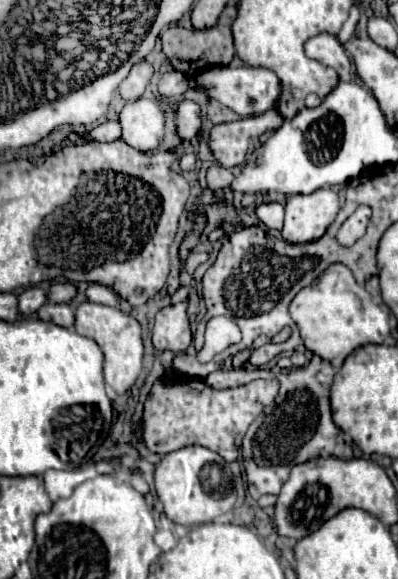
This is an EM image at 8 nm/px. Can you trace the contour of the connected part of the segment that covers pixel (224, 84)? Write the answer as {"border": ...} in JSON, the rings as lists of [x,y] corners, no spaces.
{"border":[[[242,66],[242,68],[210,68],[200,72],[196,78],[190,80],[190,88],[204,92],[208,98],[214,98],[222,102],[224,106],[232,108],[240,116],[254,116],[262,114],[266,110],[272,110],[278,96],[280,96],[280,80],[272,70],[266,68],[252,68],[252,66]]]}

